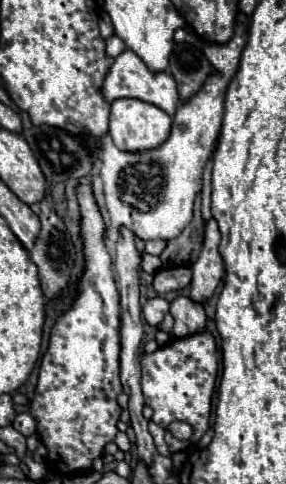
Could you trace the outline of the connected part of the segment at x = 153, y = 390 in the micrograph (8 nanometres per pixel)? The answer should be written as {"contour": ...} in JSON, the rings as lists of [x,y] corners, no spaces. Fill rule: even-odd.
{"contour":[[[209,332],[193,334],[193,338],[171,340],[167,346],[159,348],[153,354],[141,352],[141,368],[143,368],[143,396],[145,404],[153,408],[153,422],[165,430],[165,442],[171,452],[181,452],[201,440],[201,436],[209,428],[211,416],[211,396],[217,378],[217,346]],[[181,420],[193,428],[193,436],[189,440],[179,440],[171,436],[169,424]]]}

